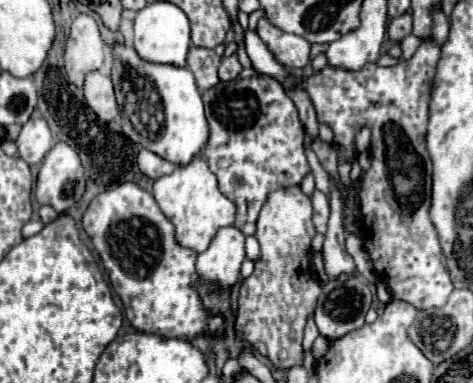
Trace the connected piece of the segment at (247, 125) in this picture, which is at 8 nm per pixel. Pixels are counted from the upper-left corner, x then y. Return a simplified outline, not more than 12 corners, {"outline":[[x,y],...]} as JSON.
{"outline":[[252,74],[202,92],[202,156],[254,234],[268,192],[310,172],[282,84]]}

